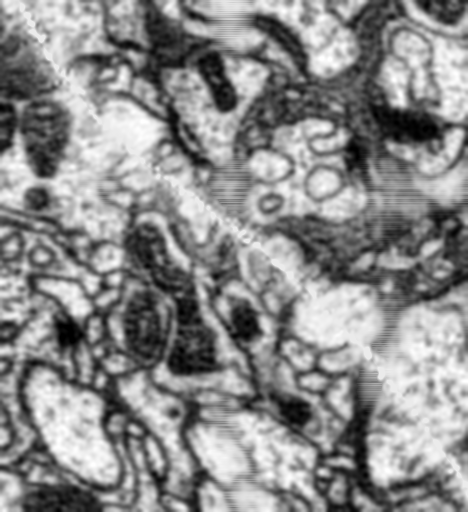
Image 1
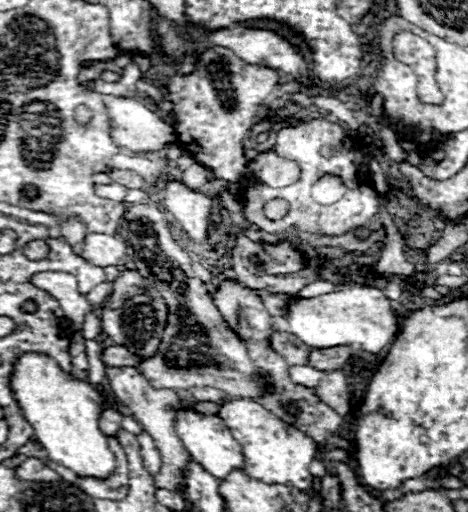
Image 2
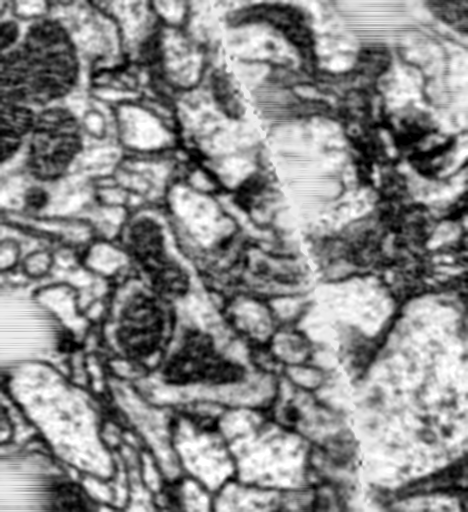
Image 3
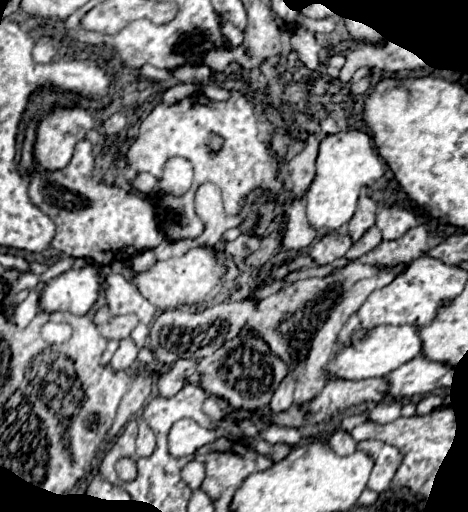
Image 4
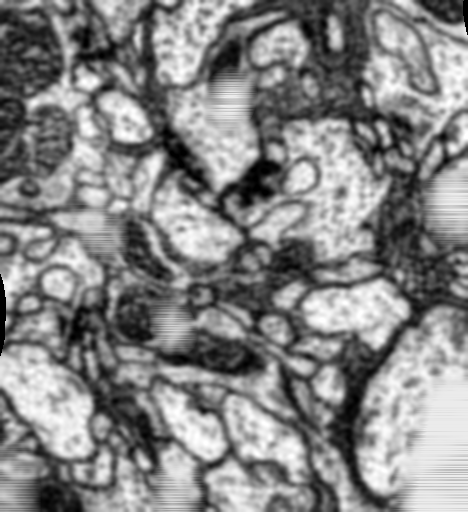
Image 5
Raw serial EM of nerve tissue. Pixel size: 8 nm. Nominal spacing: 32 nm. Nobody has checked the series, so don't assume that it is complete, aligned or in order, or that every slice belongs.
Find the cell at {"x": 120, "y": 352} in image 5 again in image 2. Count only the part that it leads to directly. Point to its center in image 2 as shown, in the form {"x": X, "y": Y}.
{"x": 114, "y": 356}

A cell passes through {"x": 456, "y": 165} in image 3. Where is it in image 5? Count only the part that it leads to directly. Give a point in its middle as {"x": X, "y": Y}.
{"x": 466, "y": 128}

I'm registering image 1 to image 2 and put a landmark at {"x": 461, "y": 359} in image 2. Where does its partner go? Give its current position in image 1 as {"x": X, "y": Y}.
{"x": 456, "y": 353}

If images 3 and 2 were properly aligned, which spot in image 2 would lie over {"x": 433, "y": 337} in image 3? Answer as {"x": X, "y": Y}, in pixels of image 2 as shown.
{"x": 436, "y": 353}

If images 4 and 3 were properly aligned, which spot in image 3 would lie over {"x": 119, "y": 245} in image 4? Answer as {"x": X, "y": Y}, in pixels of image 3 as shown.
{"x": 205, "y": 151}

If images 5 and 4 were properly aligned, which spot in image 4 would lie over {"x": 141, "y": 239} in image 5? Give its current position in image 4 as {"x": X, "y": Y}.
{"x": 176, "y": 331}

